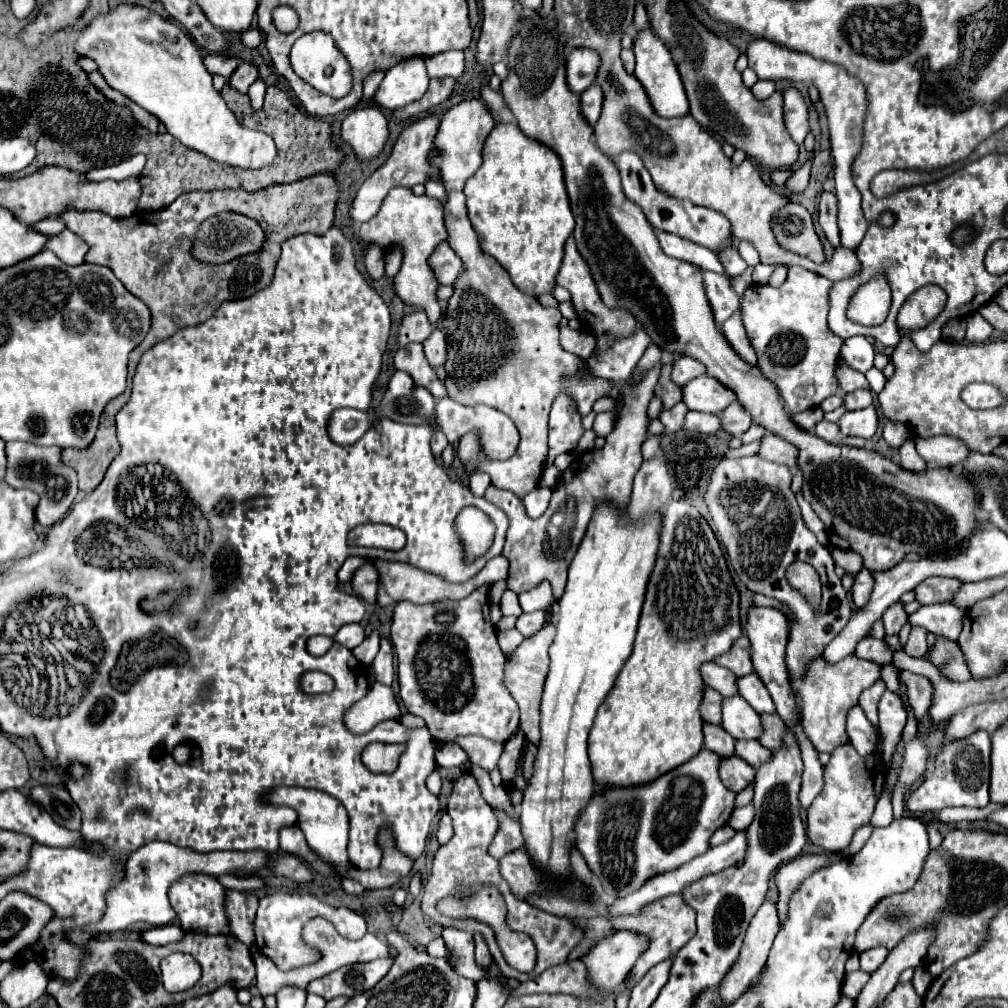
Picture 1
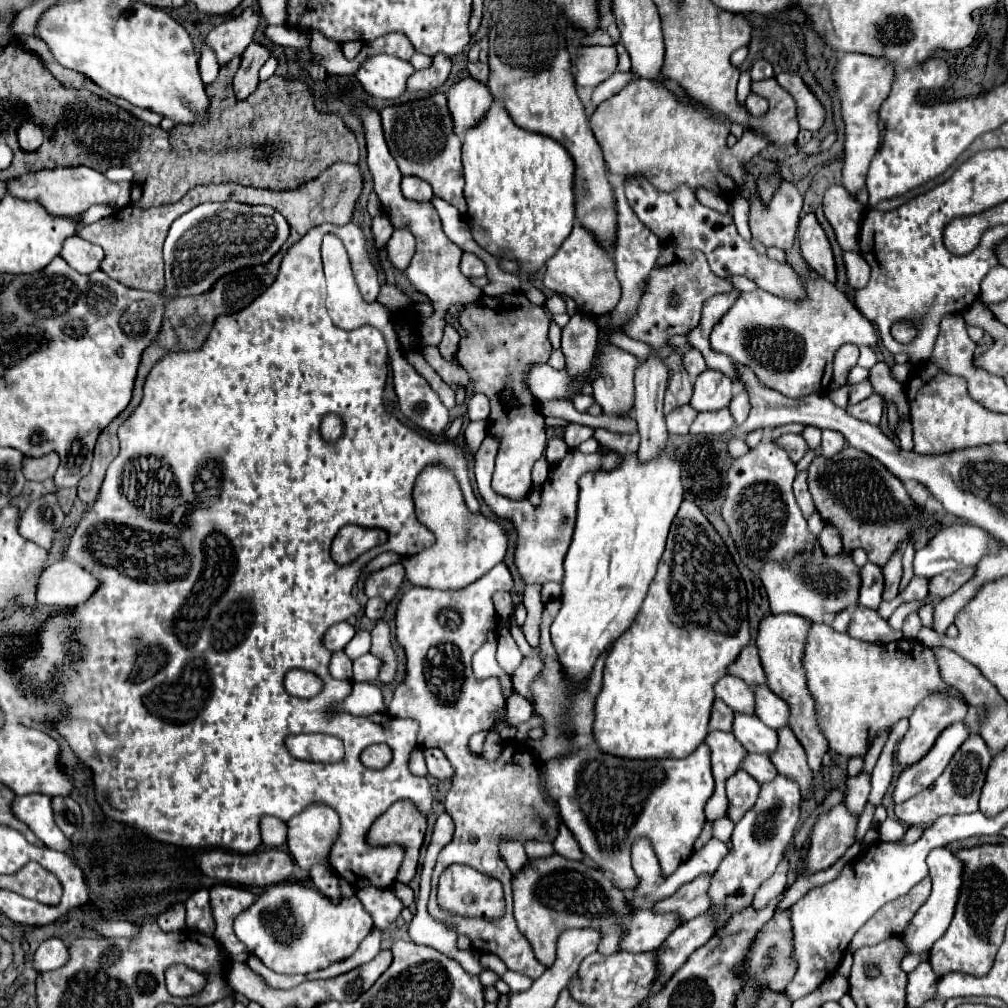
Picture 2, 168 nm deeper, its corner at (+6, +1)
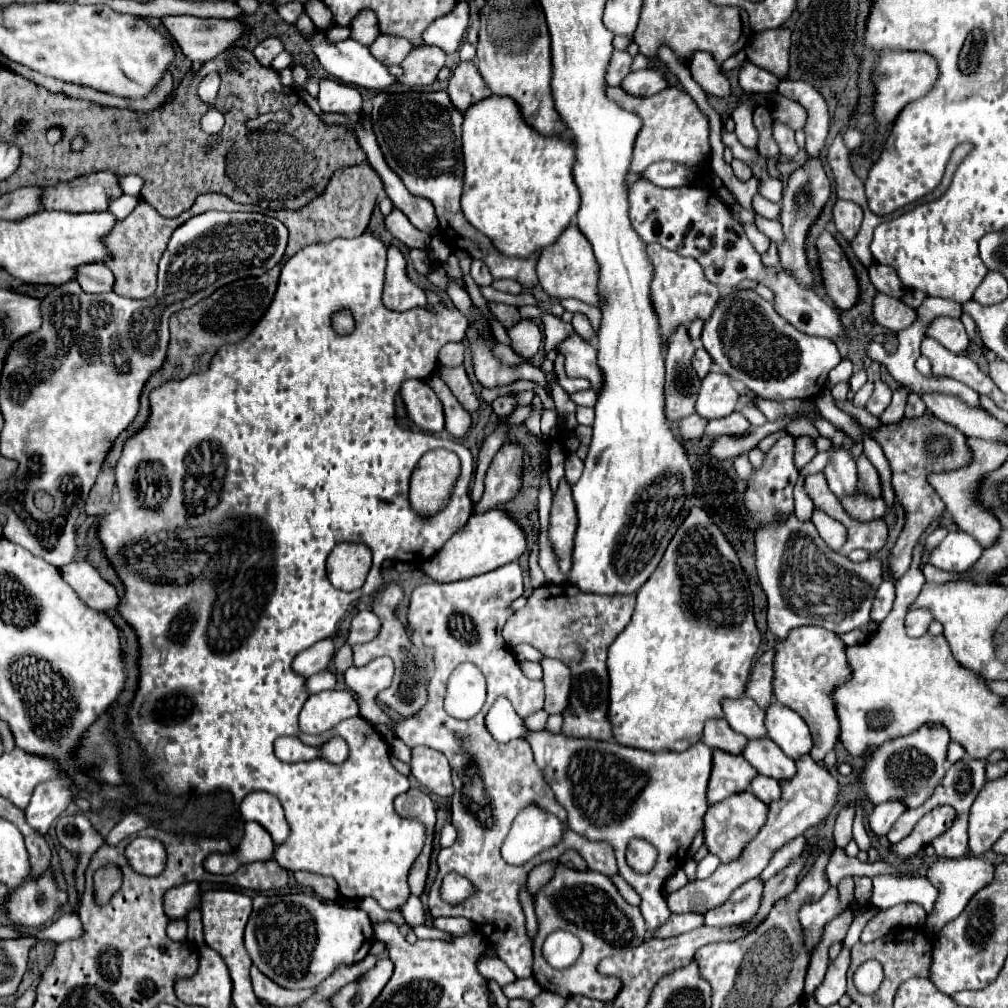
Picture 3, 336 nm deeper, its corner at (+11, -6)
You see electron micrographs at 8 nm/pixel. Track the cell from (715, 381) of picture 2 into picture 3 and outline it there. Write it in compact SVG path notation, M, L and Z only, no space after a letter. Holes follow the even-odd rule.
M709 372L699 390L699 398L695 404L695 410L701 418L723 418L737 410L739 392L731 386L731 380L727 374L721 372Z

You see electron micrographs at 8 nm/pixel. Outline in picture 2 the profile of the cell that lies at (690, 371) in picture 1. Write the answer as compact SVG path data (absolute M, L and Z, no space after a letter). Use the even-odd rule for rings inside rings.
M690 349L686 355L684 355L684 363L686 363L686 371L688 375L694 379L698 377L702 371L706 371L706 363L704 363L704 357L698 349Z

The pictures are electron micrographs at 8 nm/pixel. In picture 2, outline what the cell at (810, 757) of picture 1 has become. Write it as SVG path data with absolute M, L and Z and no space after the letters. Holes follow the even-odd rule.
M788 613L770 615L770 617L762 619L756 643L760 649L762 667L768 677L768 687L790 703L790 729L796 733L798 741L806 747L810 767L814 767L814 771L818 771L822 765L822 755L828 751L828 741L826 741L822 729L818 727L818 717L816 717L816 709L814 709L816 701L808 689L806 673L804 673L804 665L802 665L810 625L812 623L808 623L804 617L798 617L798 615L788 615Z

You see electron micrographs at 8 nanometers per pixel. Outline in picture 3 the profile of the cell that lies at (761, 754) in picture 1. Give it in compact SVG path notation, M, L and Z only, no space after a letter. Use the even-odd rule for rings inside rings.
M757 774L757 778L753 778L753 782L749 784L749 788L765 804L769 804L769 802L773 802L773 800L777 800L781 796L779 782L773 780L773 778L765 778L763 774Z

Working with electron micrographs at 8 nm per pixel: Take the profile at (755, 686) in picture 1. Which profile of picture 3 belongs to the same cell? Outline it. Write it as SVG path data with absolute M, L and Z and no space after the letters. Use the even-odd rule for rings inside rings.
M771 702L769 708L765 708L765 728L767 736L793 760L809 754L813 746L811 732L803 718L779 702Z

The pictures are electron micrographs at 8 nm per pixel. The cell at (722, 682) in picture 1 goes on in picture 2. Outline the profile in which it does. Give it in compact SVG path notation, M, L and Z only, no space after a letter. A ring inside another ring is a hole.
M726 675L716 683L716 697L722 699L734 713L746 713L746 715L756 715L756 705L754 705L754 689L742 683L742 679Z

